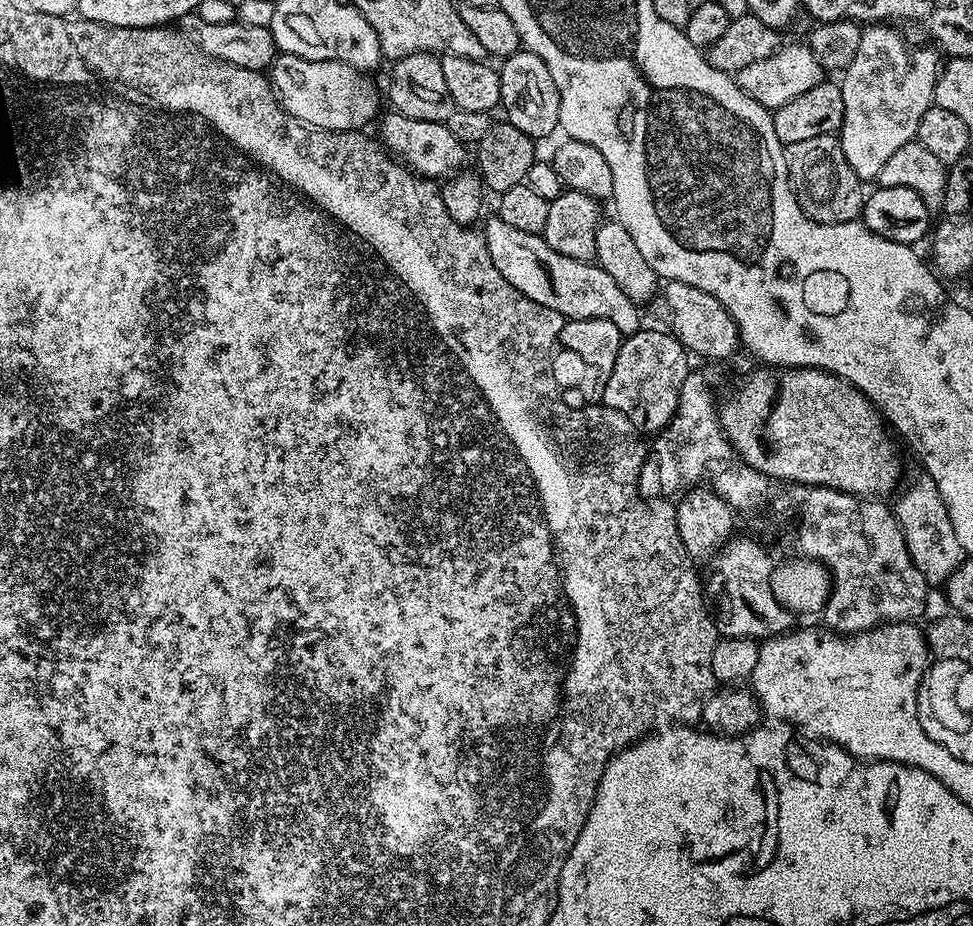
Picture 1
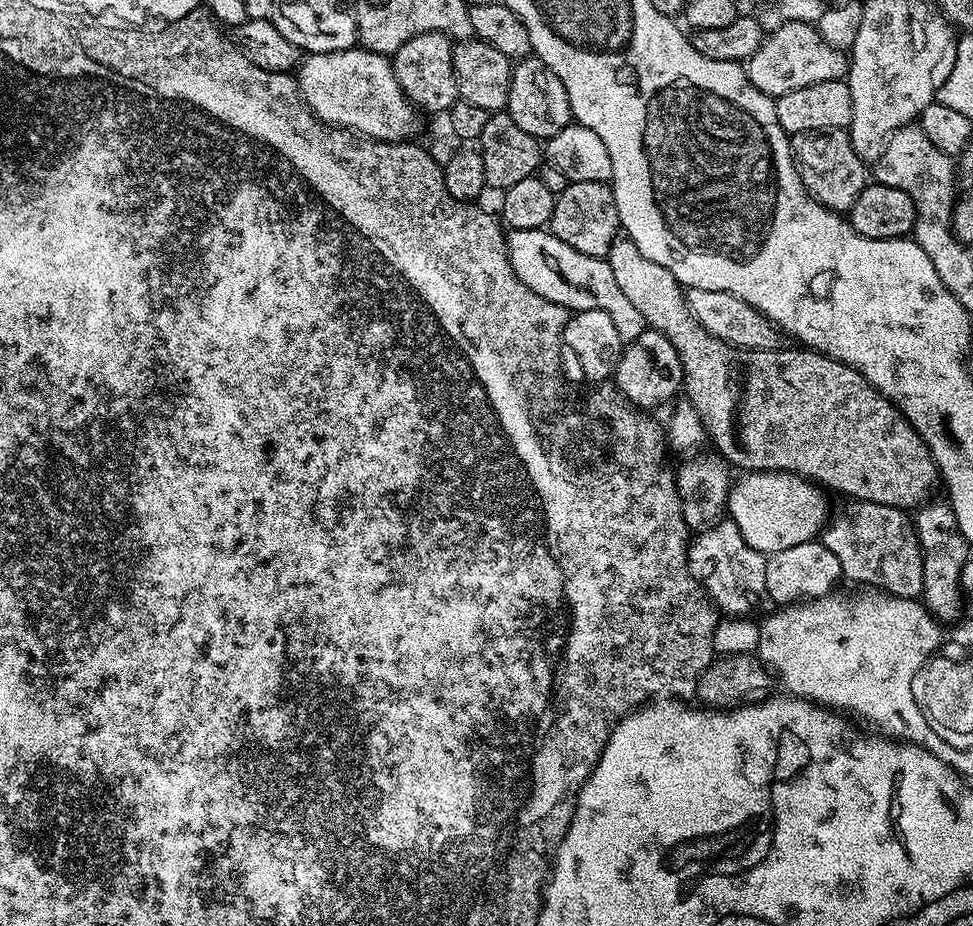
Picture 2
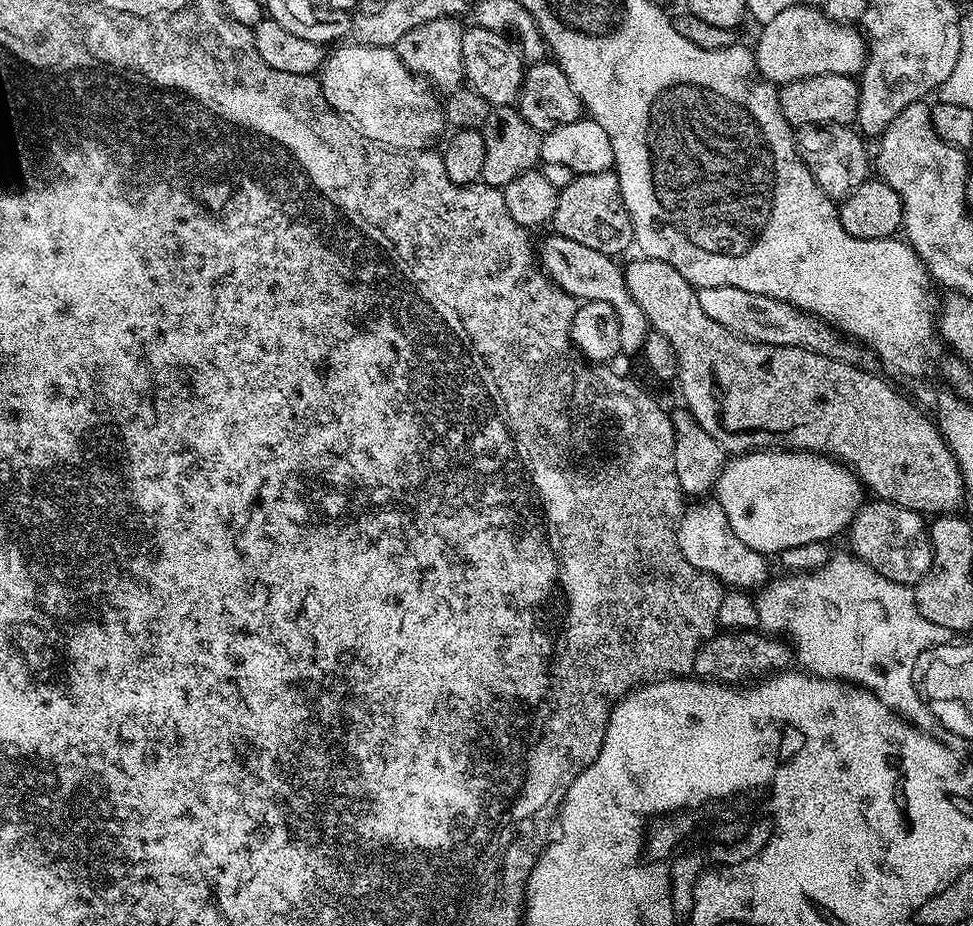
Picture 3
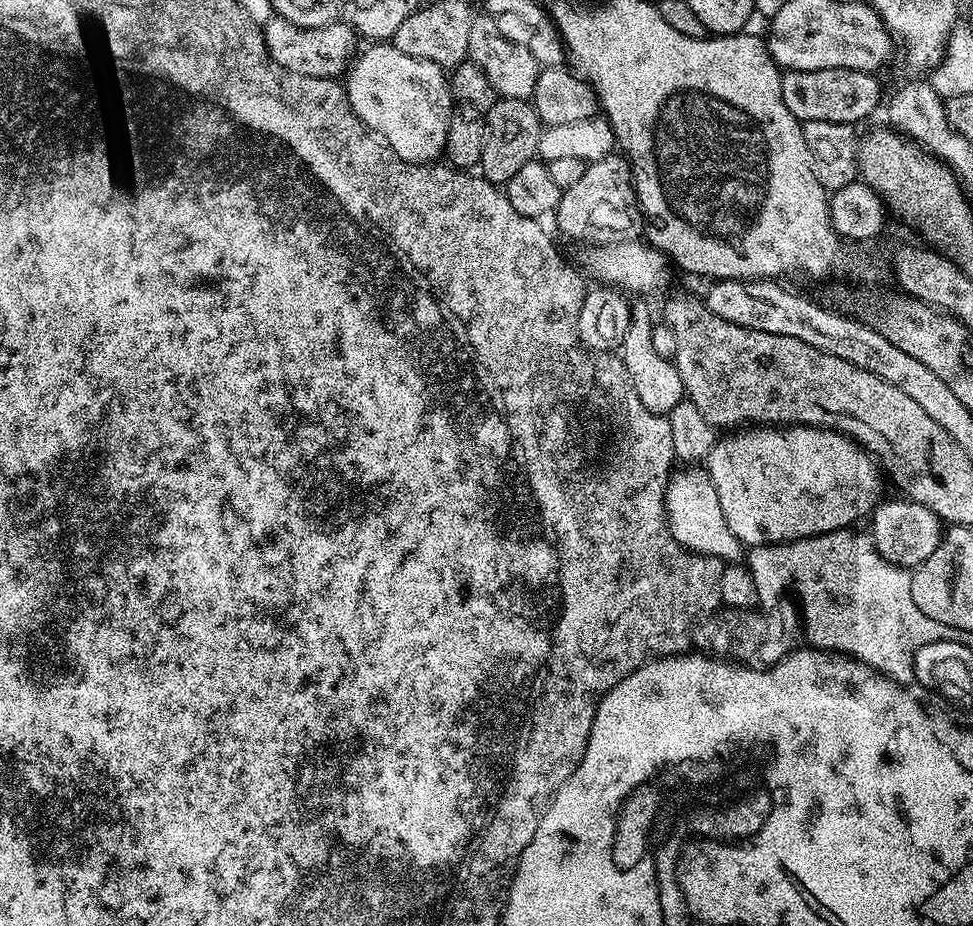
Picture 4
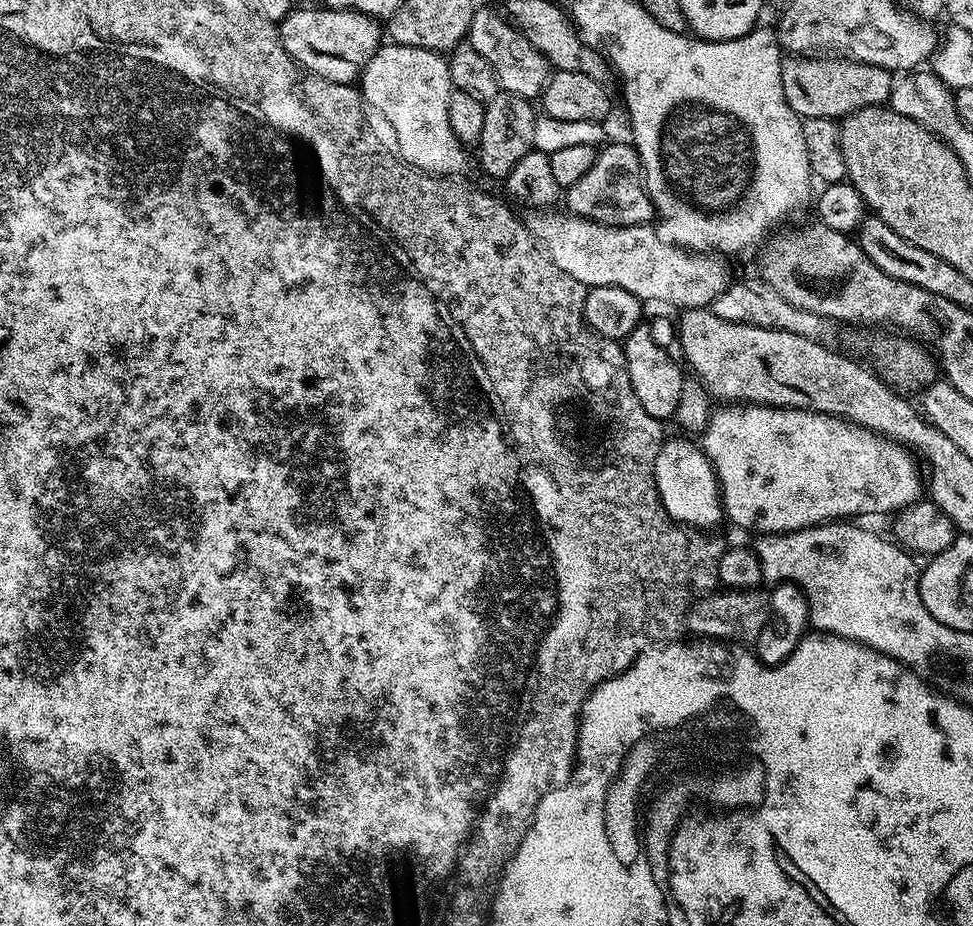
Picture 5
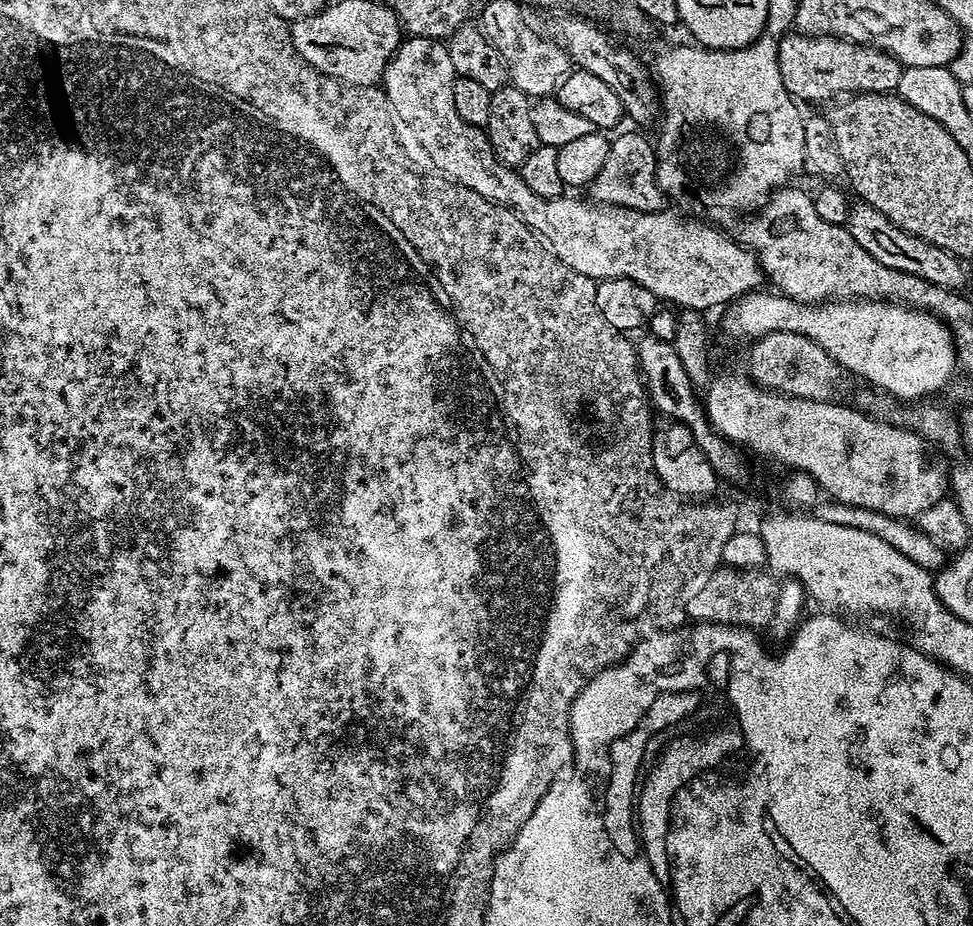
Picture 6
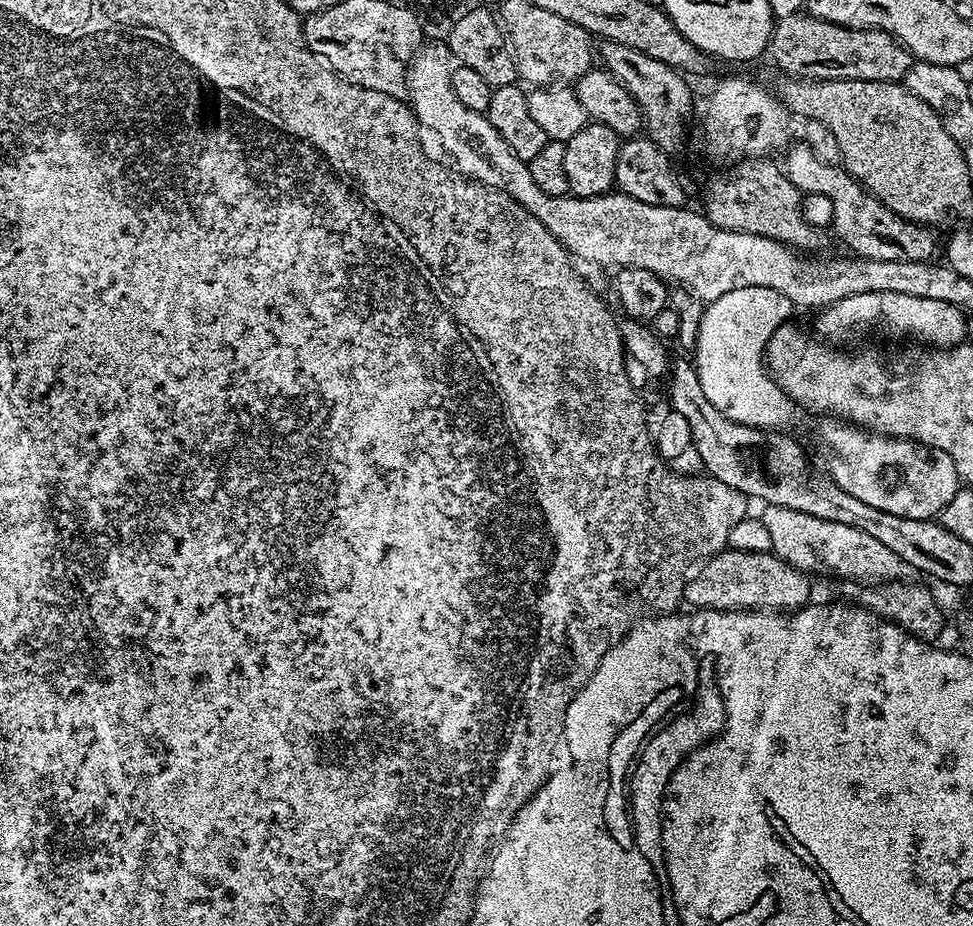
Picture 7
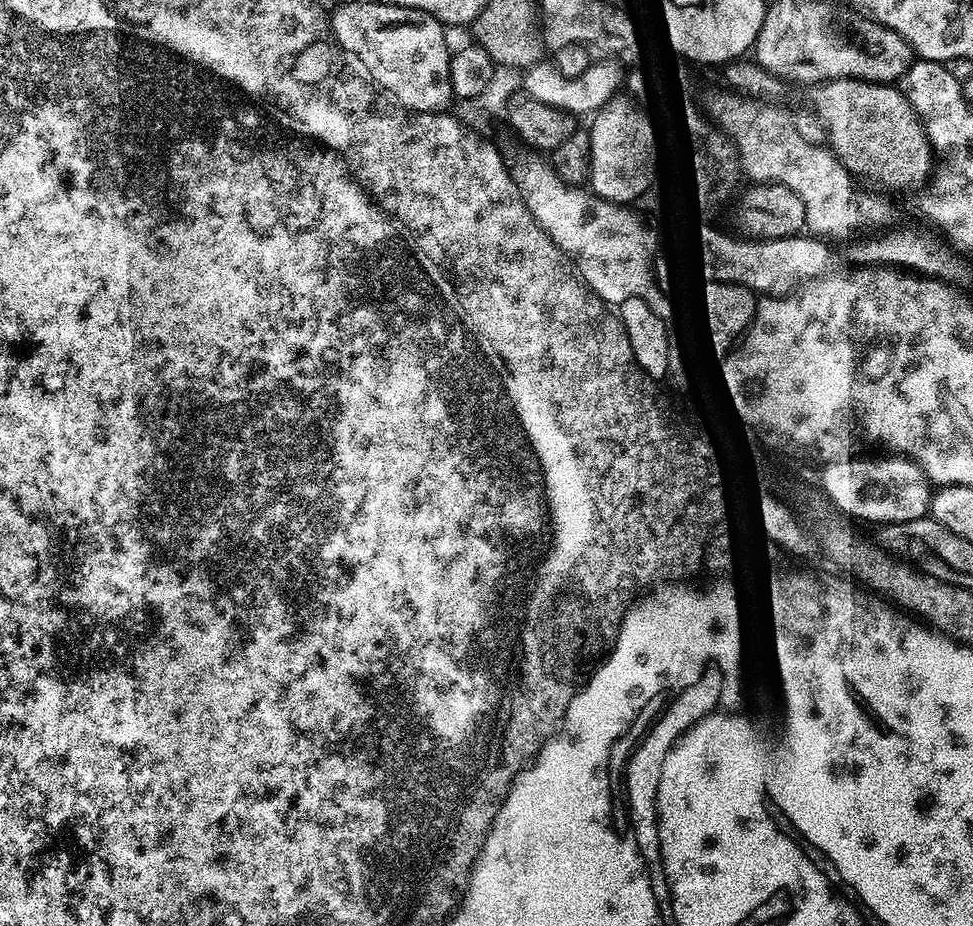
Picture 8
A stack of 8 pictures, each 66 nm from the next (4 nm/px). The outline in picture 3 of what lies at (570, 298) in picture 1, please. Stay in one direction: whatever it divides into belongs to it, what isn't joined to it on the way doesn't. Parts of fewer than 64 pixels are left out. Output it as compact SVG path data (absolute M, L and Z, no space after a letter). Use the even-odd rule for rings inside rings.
M549 234L541 244L538 244L538 264L545 276L556 287L570 294L577 302L593 300L594 302L608 302L614 308L621 327L620 352L625 356L632 356L641 351L644 340L650 331L646 314L642 314L642 306L634 302L630 290L626 286L624 269L615 264L607 251L599 247L592 248L591 243L570 242L570 238Z

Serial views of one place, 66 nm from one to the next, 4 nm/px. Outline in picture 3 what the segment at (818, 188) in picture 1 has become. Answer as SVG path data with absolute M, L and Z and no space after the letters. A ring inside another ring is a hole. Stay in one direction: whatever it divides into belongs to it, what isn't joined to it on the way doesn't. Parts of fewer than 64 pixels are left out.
M806 124L794 132L796 151L810 170L814 182L831 199L846 199L870 176L870 152L864 149L865 137L846 124Z

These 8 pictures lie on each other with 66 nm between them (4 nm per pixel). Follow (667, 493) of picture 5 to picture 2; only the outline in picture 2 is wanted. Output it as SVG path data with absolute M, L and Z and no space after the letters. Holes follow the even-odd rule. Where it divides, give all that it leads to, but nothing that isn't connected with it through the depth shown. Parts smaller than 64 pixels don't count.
M730 518L697 533L689 543L688 569L691 576L702 585L713 605L731 617L749 615L758 602L758 596L765 593L766 562L767 555L750 548Z

